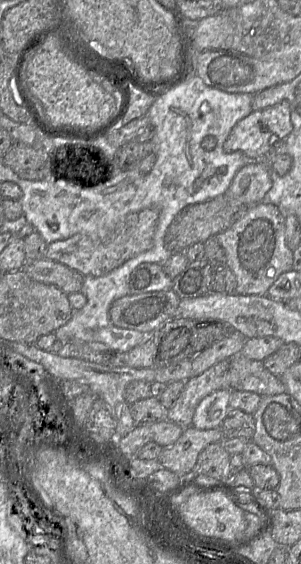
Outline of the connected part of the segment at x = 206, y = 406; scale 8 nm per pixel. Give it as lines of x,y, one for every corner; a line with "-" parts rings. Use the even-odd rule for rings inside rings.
222,388
203,398
194,412
192,426
199,430
220,427
229,410
231,392

